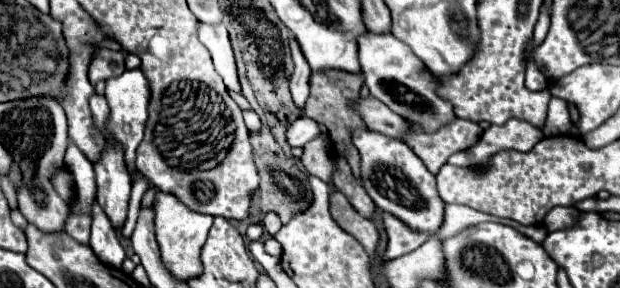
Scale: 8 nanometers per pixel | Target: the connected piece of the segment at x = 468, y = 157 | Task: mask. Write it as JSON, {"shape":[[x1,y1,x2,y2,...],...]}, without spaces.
{"shape":[[513,118,503,126,491,124,479,138,477,146,455,152,447,162,457,166,473,166,485,162,489,156,493,156,499,150,511,148,511,150,529,152,541,138,543,138,541,130,537,130,528,122]]}

